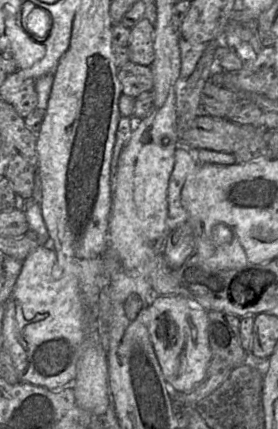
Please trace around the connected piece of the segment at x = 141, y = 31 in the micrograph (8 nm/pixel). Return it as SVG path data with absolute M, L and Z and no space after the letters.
M142 18L131 29L129 59L135 64L150 67L154 57L154 25Z

